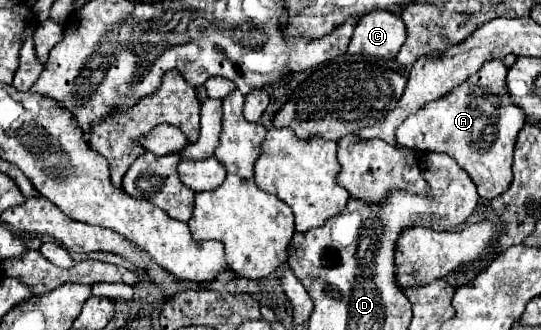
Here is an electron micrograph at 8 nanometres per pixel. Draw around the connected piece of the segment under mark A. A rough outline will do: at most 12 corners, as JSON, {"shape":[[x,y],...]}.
{"shape":[[503,61],[397,129],[399,145],[447,153],[479,197],[513,179],[525,113]]}

